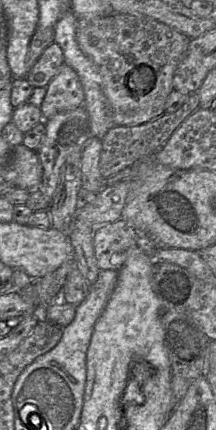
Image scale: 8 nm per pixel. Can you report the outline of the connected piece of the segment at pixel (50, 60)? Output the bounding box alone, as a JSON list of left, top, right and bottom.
[26,42,64,87]

